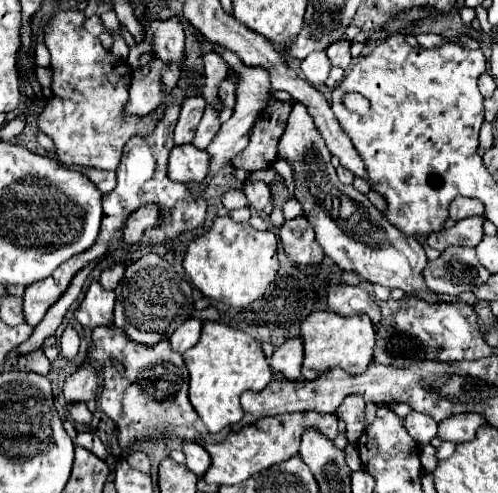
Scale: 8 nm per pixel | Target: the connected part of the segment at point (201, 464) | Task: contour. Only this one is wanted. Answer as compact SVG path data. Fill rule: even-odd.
M184 441L182 443L182 451L186 455L186 467L196 473L198 477L202 477L206 473L206 469L210 467L210 455L206 449L202 449L196 441Z

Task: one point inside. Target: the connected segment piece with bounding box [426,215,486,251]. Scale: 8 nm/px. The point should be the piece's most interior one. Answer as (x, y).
(468, 232)

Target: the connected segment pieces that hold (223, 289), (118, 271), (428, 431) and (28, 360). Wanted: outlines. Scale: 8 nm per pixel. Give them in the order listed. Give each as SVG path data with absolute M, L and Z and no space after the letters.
M218 217L212 229L188 245L184 269L204 297L222 301L230 307L246 307L264 297L278 273L278 237L272 231L256 231L248 223L236 223L230 217Z
M120 263L108 265L108 267L102 269L98 283L102 285L102 289L116 289L120 279L122 279L122 275L124 275L124 265L120 265Z
M412 411L412 415L406 417L406 429L410 431L410 435L412 435L418 443L428 445L428 443L436 437L438 423L436 423L434 419L430 419L428 415L422 415L422 413Z
M36 349L36 351L24 353L22 357L18 357L18 369L20 371L34 371L34 373L40 373L40 375L48 375L50 361L46 359L42 349Z

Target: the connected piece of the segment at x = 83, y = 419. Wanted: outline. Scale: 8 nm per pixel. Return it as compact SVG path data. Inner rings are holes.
M80 403L78 407L68 407L68 409L70 409L70 415L72 415L72 419L74 419L76 423L80 423L80 425L90 425L92 413L88 411L86 403Z

